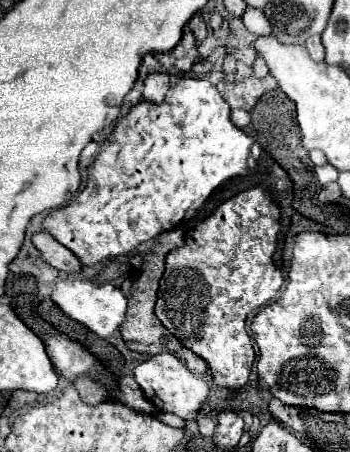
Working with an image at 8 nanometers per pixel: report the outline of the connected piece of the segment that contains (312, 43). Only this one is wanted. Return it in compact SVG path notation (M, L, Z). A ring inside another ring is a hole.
M319 35L309 37L309 39L305 41L305 47L307 47L311 59L315 59L315 61L323 61L323 59L325 59L325 47L323 47Z

